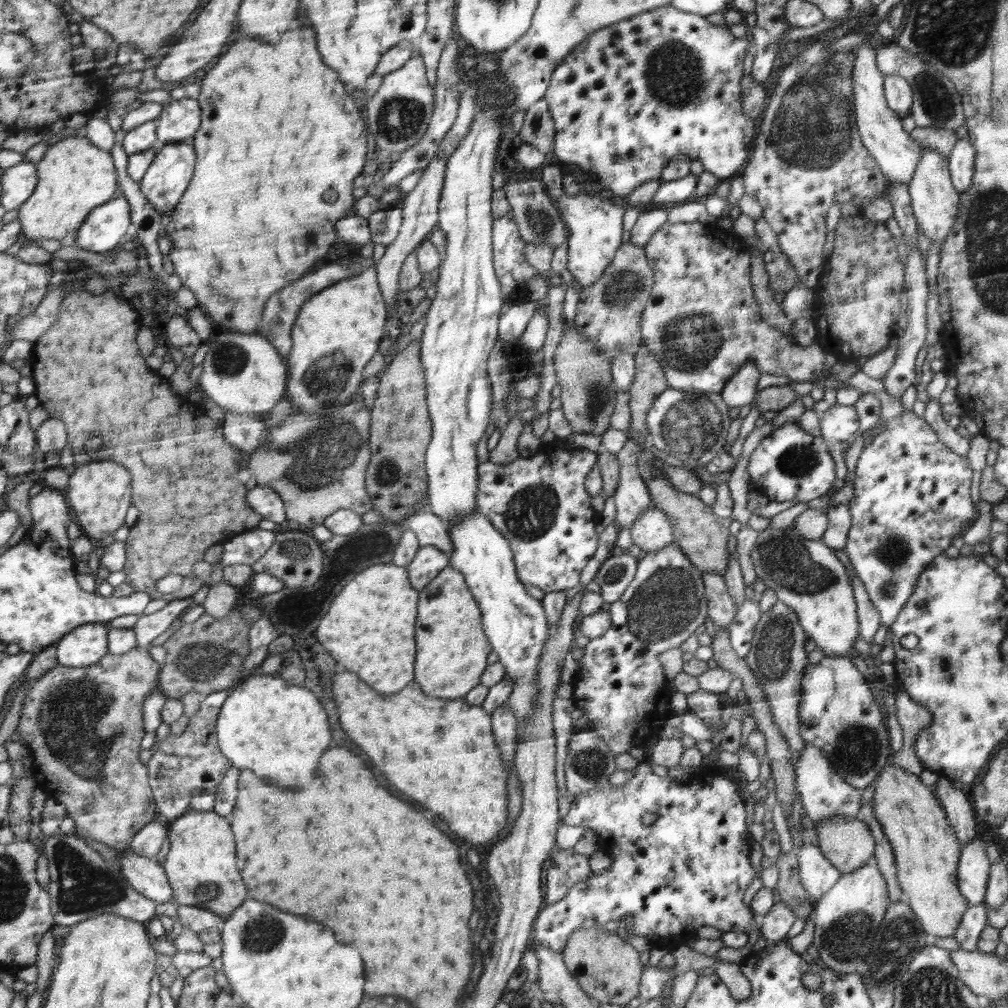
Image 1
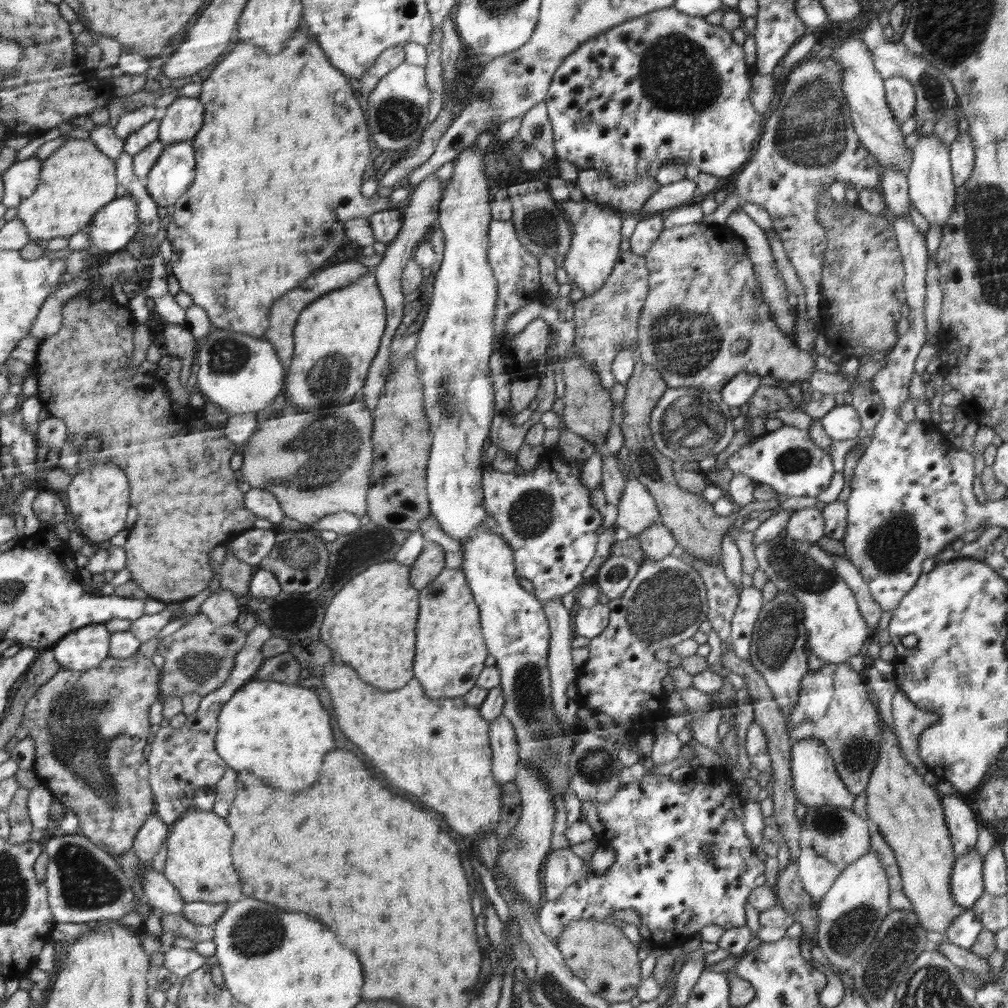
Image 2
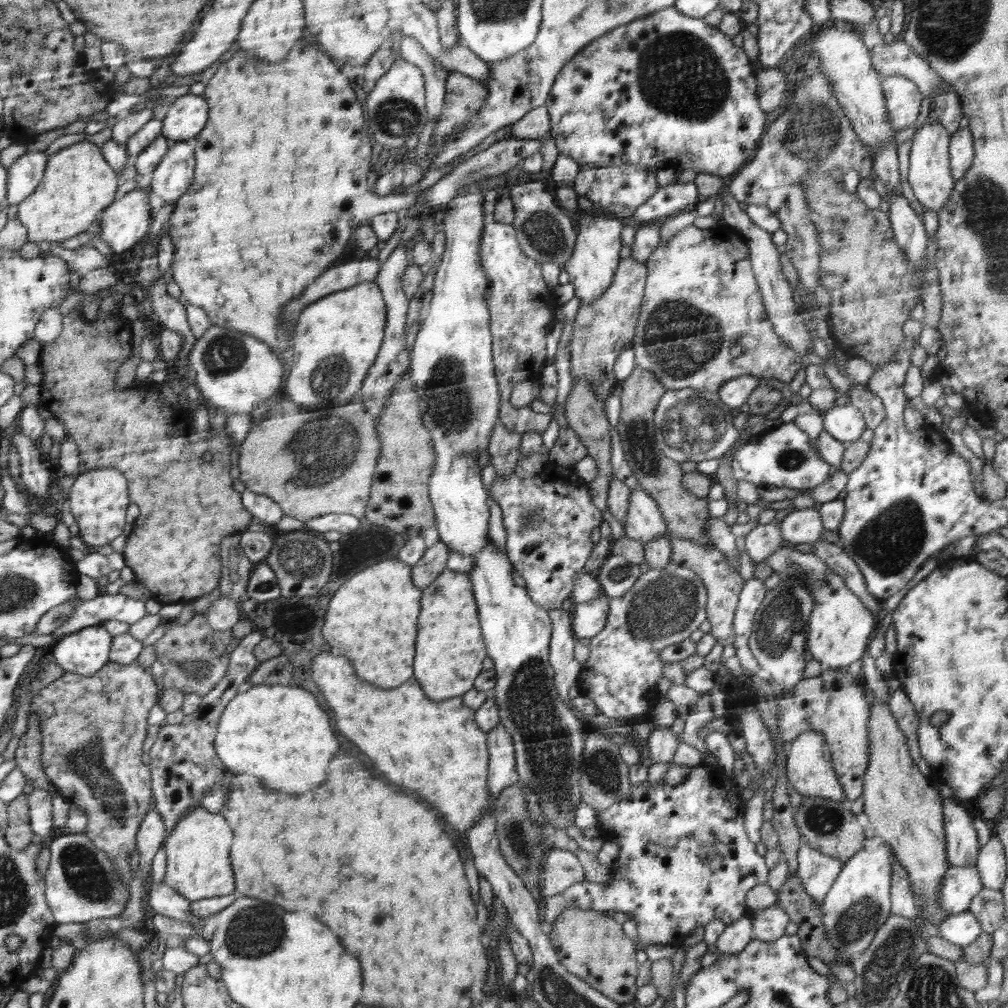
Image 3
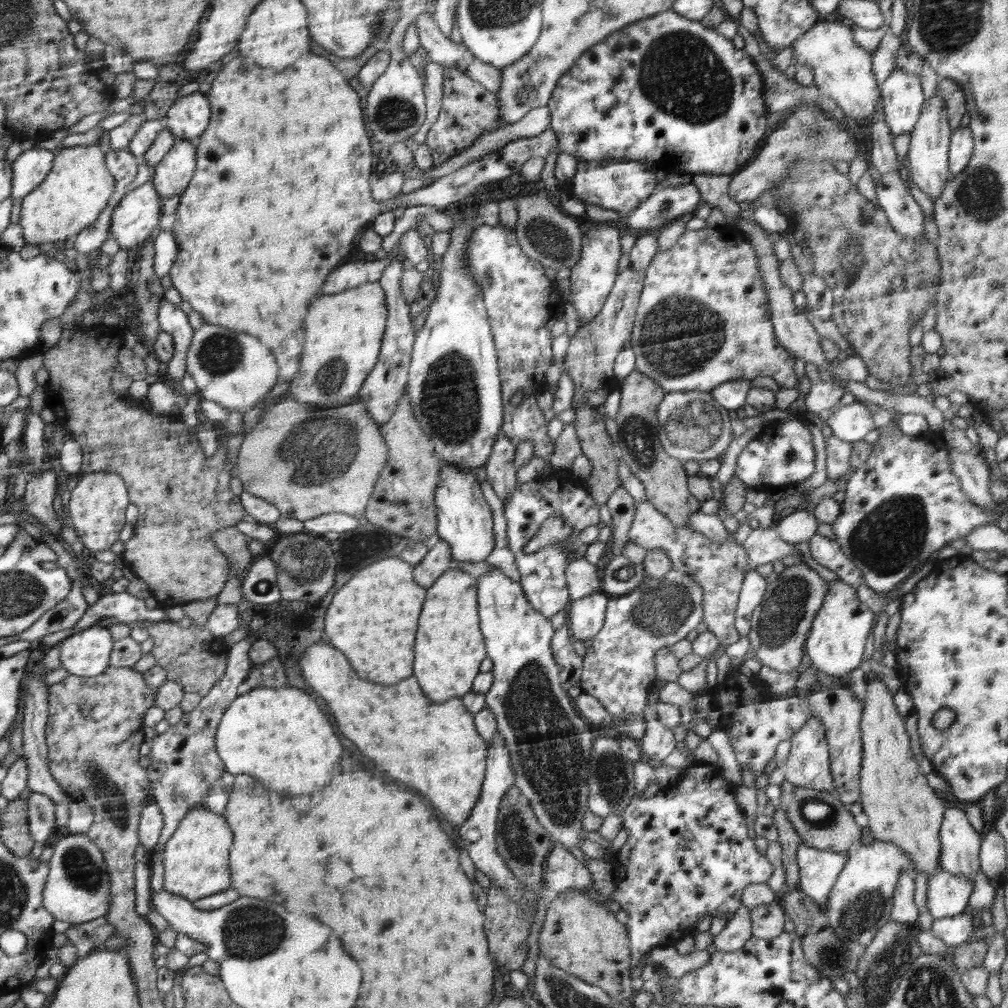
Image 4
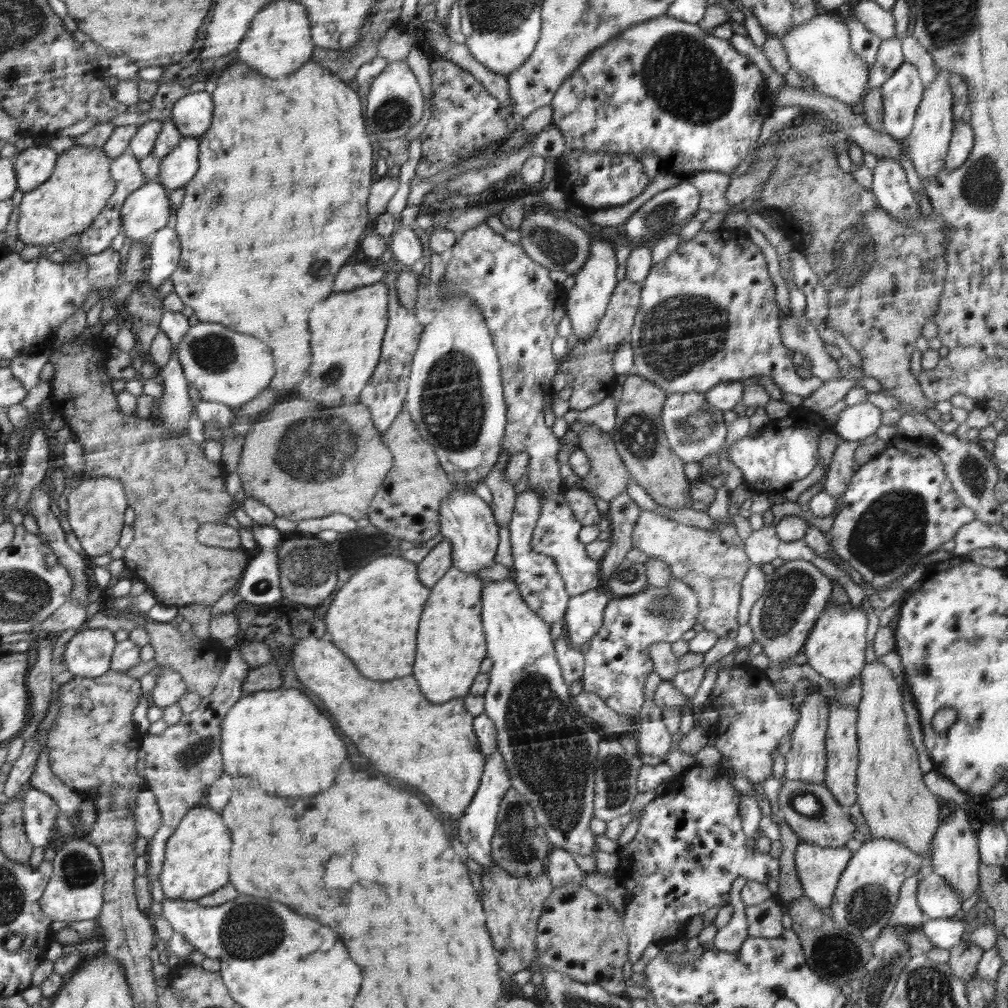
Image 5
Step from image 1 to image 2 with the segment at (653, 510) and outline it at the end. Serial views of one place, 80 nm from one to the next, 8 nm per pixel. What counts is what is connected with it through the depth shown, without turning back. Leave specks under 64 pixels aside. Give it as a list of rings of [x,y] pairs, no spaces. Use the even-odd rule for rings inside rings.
[[[660,520],[645,528],[638,536],[640,548],[645,552],[646,558],[660,560],[672,552],[677,552],[679,547],[673,534]]]

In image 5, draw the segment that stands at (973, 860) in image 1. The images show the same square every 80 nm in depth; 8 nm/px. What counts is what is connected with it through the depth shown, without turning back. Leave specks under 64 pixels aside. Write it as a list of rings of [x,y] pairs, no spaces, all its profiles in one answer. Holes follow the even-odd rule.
[[[933,872],[919,881],[917,903],[926,919],[936,919],[961,915],[963,900],[943,876]]]

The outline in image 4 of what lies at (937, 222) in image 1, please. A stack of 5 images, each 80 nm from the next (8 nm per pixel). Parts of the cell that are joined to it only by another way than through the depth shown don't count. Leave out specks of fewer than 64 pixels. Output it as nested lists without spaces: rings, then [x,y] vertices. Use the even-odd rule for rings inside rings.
[[[935,93],[924,102],[921,116],[910,133],[910,144],[907,153],[909,164],[909,178],[932,201],[945,192],[950,179],[949,172],[949,143],[952,142],[953,131],[948,124],[948,115],[943,104],[943,98]]]

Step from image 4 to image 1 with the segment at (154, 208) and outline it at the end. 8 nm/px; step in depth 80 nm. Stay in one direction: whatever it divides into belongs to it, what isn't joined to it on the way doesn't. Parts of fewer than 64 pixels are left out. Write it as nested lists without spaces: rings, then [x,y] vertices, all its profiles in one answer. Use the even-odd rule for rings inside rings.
[[[123,196],[101,204],[76,231],[76,246],[94,253],[112,250],[130,226],[130,207]]]

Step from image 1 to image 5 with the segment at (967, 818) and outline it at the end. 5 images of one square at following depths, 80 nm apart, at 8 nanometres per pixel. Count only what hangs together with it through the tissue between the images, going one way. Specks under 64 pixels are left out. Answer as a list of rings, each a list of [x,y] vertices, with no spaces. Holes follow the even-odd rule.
[[[956,807],[944,824],[937,828],[937,835],[934,836],[932,843],[932,852],[930,852],[933,872],[944,877],[947,883],[950,883],[962,897],[963,902],[976,890],[978,886],[978,866],[980,859],[978,858],[978,844],[976,844],[976,836],[966,820],[964,809]]]

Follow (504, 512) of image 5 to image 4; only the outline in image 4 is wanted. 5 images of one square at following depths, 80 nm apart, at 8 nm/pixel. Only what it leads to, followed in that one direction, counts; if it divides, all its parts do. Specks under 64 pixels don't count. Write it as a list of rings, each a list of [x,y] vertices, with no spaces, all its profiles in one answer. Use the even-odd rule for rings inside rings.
[[[499,430],[484,472],[484,479],[490,482],[504,506],[516,488],[517,468],[514,464],[516,449],[515,444]]]

